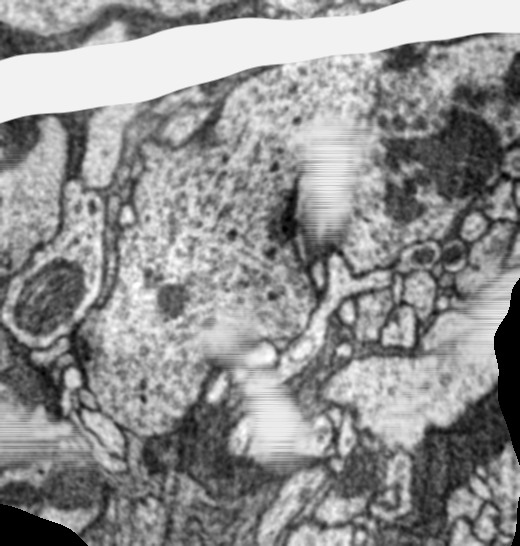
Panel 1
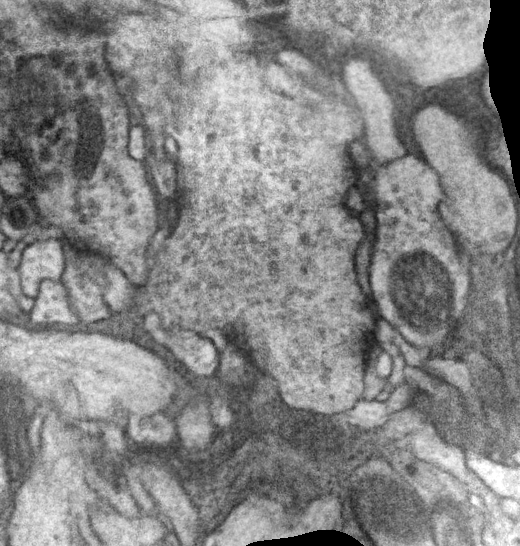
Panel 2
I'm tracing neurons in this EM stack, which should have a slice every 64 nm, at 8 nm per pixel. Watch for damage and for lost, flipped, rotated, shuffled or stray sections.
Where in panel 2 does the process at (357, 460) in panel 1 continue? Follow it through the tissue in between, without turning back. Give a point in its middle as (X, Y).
(105, 477)

